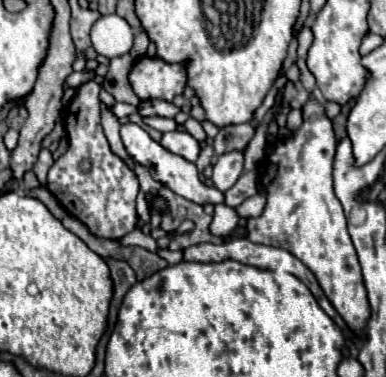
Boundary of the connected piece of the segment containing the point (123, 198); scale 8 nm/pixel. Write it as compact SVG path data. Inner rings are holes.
M86 82L78 88L76 98L64 110L64 122L68 132L68 150L54 162L48 172L46 188L56 200L64 206L64 210L78 218L90 234L98 238L118 240L132 232L138 224L136 214L136 196L138 196L138 180L136 174L128 168L124 160L120 160L108 146L108 140L100 126L100 86L96 82ZM82 160L90 160L90 170L82 170Z

